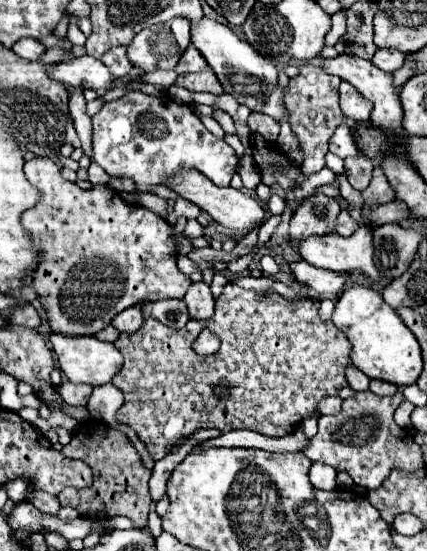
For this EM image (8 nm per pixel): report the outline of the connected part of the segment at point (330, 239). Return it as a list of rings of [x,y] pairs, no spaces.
[[[360,227],[356,229],[356,233],[352,233],[350,237],[342,237],[338,233],[326,233],[326,235],[314,235],[304,239],[298,245],[298,253],[300,257],[318,267],[318,269],[328,269],[328,271],[360,271],[366,277],[370,277],[372,281],[376,281],[380,287],[386,287],[388,283],[384,283],[384,279],[380,277],[378,269],[372,263],[372,231],[370,227]]]

